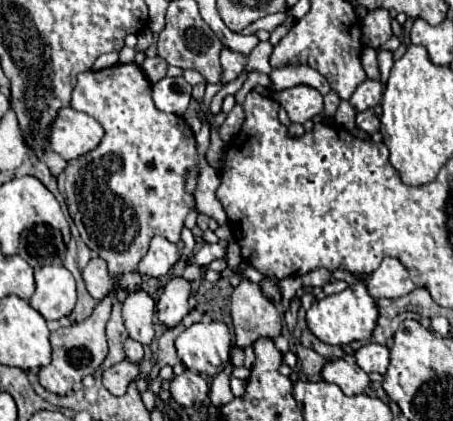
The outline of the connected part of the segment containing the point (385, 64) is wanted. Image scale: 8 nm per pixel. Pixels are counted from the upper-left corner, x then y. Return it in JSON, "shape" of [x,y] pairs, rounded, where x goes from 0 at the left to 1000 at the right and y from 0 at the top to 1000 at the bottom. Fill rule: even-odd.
{"shape":[[[837,116],[832,140],[837,140],[837,164],[841,164],[841,197],[850,202],[850,192],[859,183],[859,164],[868,159],[868,126],[850,121],[850,116]]]}

